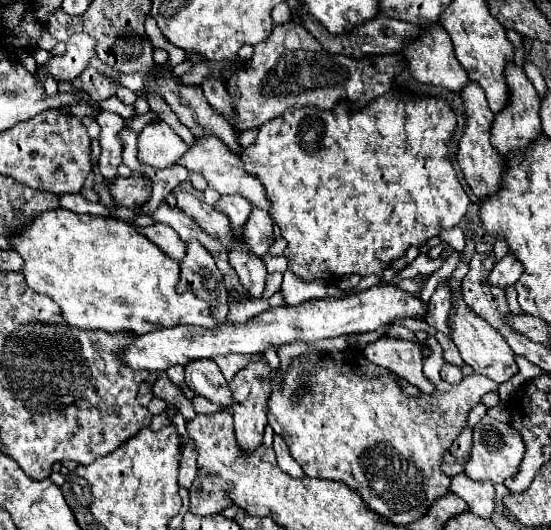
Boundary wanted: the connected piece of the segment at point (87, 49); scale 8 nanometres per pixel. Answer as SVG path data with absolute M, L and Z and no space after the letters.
M75 33L67 41L67 51L59 57L51 57L47 63L37 67L35 79L39 85L51 75L55 83L73 83L95 57L95 37L87 33Z

